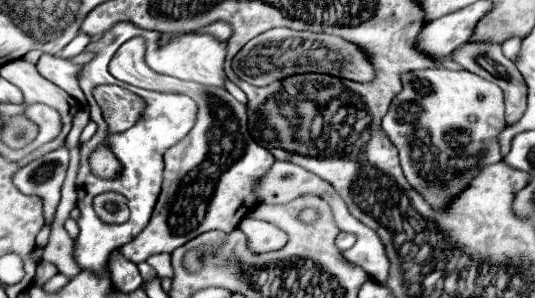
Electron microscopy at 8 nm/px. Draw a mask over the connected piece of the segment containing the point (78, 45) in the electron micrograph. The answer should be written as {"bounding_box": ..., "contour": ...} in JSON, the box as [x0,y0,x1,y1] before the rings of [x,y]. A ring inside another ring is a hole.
{"bounding_box":[58,32,92,56],"contour":[[[80,32],[68,46],[64,46],[64,50],[60,50],[58,54],[60,54],[60,56],[76,56],[76,54],[80,54],[80,52],[86,48],[86,44],[88,44],[90,40],[92,40],[92,38],[90,38],[88,34]]]}

